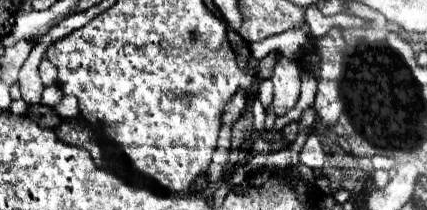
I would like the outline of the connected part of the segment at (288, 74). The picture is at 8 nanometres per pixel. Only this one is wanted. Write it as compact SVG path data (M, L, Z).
M280 57L276 67L274 67L272 83L274 83L272 107L274 107L276 116L282 116L288 112L288 109L292 109L298 101L298 95L300 95L300 67L292 59Z

